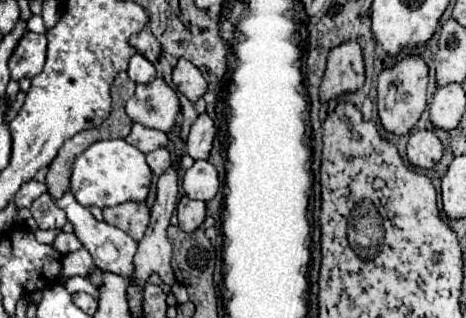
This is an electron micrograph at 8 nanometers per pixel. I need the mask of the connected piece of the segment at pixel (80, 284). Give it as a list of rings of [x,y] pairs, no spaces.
[[[69,279],[67,283],[65,283],[65,289],[69,291],[69,293],[75,293],[75,291],[83,291],[83,293],[89,293],[89,295],[99,295],[99,289],[97,287],[93,287],[91,283],[89,283],[89,279]]]

